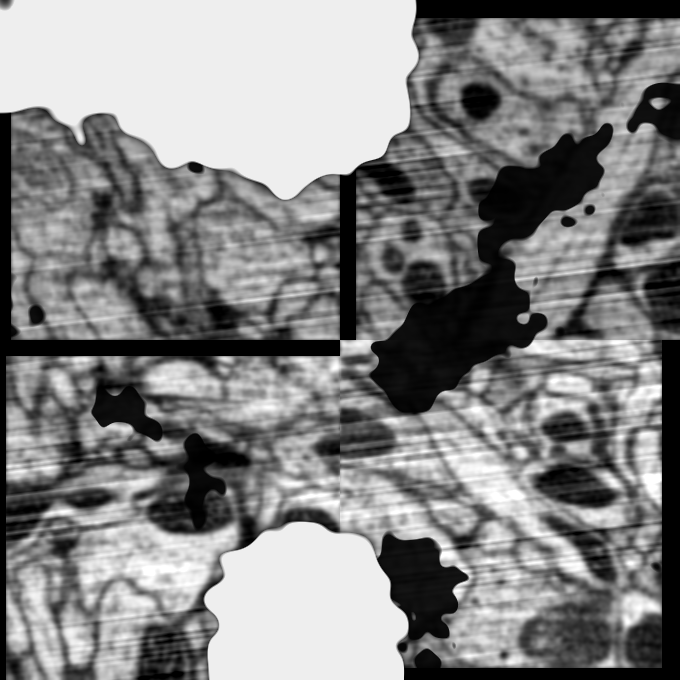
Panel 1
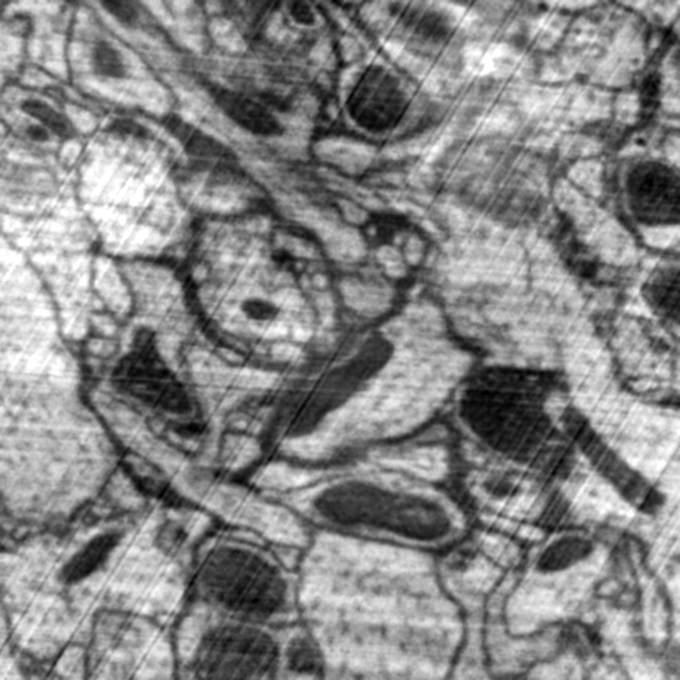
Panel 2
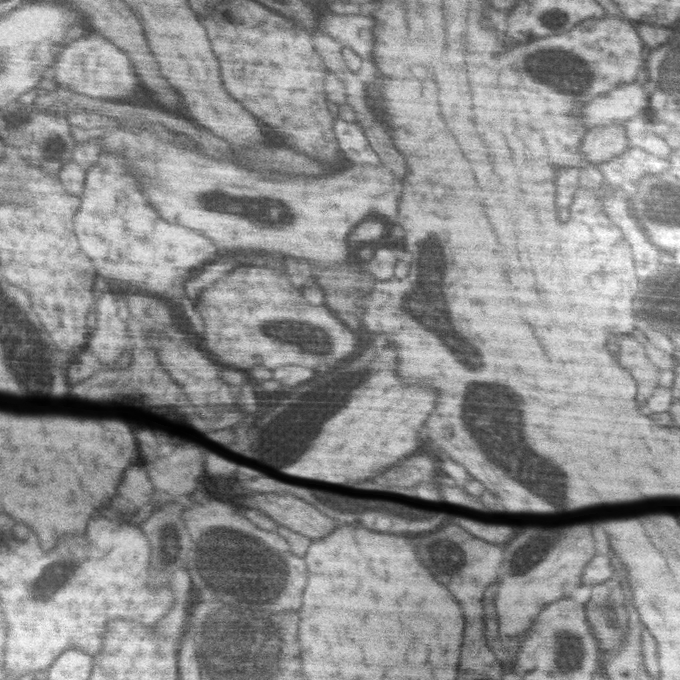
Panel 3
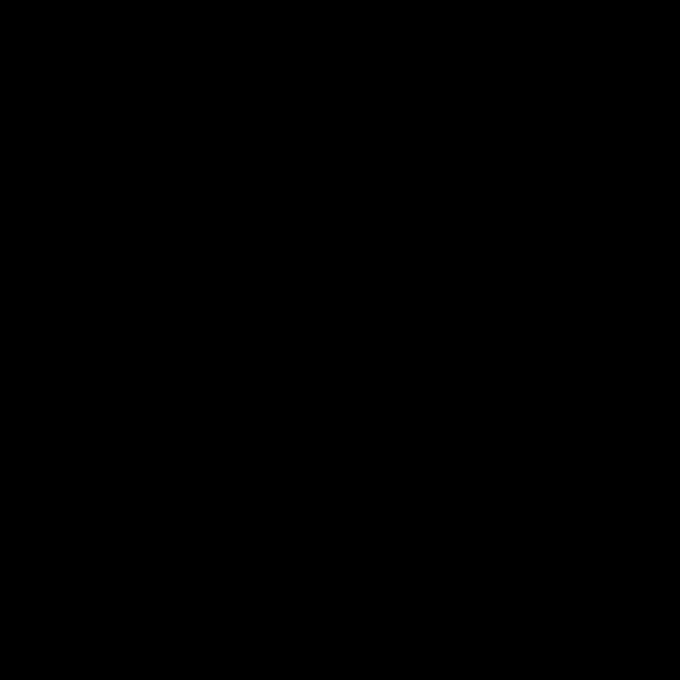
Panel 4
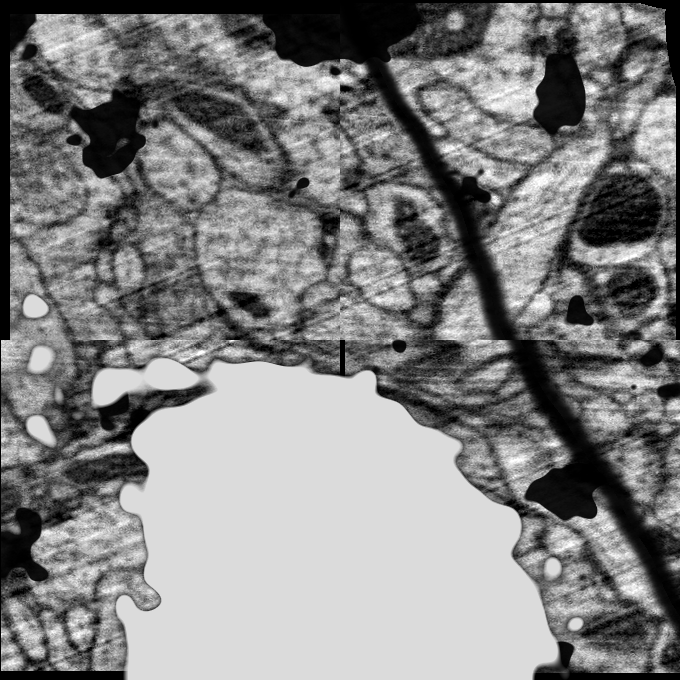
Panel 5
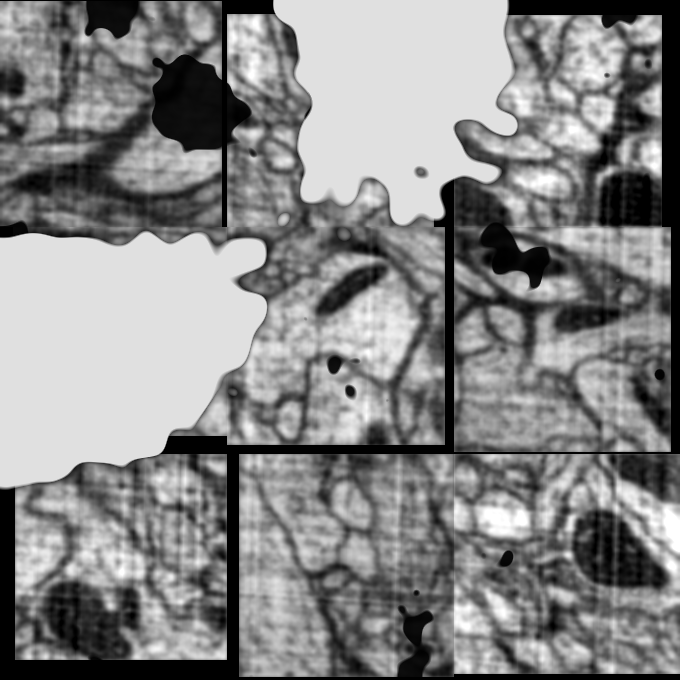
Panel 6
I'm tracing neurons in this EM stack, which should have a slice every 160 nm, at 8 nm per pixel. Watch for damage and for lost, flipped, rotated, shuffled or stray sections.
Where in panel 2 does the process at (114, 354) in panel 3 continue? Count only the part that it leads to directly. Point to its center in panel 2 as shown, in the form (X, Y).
(111, 284)

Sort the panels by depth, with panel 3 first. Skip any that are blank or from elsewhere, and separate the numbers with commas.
3, 2, 6, 5, 1

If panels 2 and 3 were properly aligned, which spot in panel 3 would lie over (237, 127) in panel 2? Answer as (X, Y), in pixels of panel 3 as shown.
(236, 136)

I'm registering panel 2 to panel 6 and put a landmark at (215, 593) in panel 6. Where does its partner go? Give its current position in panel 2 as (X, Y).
(654, 387)

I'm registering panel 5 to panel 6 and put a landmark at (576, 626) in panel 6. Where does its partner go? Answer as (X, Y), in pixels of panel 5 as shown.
(364, 171)

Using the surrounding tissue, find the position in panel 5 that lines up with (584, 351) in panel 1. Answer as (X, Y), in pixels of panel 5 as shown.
(576, 373)

